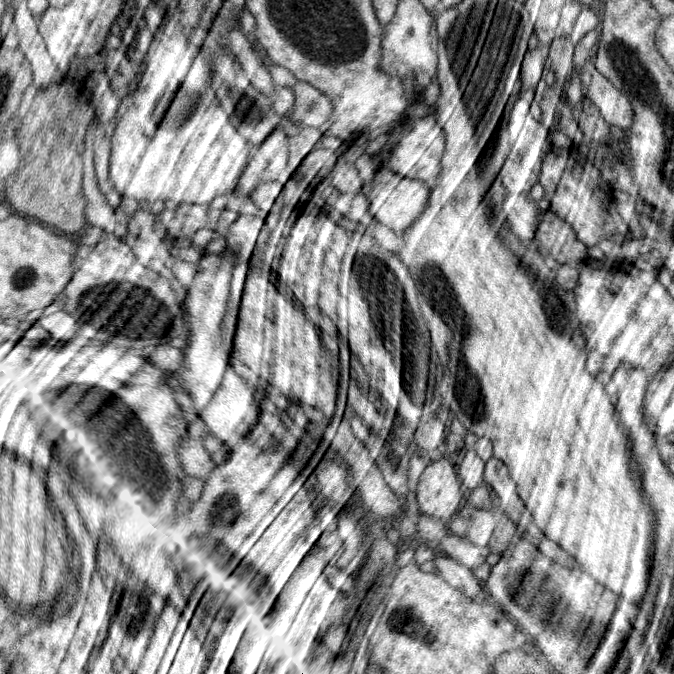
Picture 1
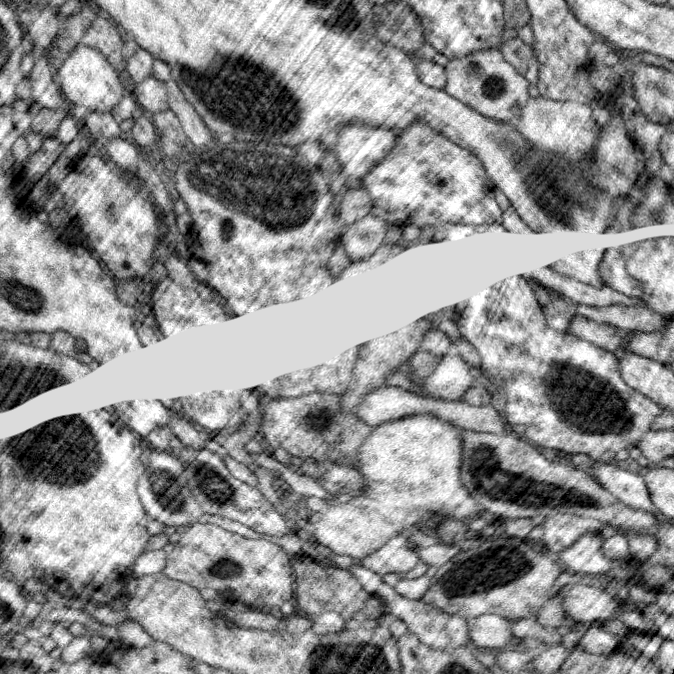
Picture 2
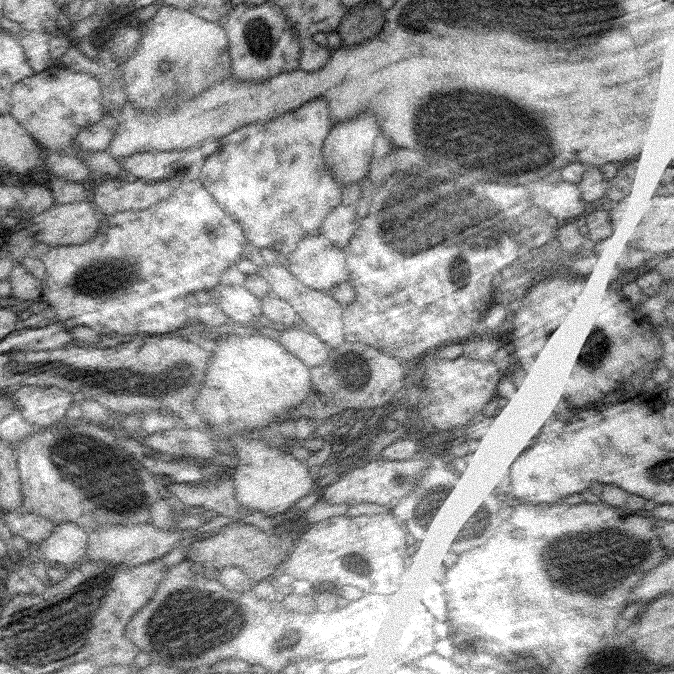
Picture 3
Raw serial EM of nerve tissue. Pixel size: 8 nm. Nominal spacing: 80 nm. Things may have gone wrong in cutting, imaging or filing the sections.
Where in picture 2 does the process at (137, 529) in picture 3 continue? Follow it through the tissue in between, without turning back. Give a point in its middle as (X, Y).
(440, 629)

